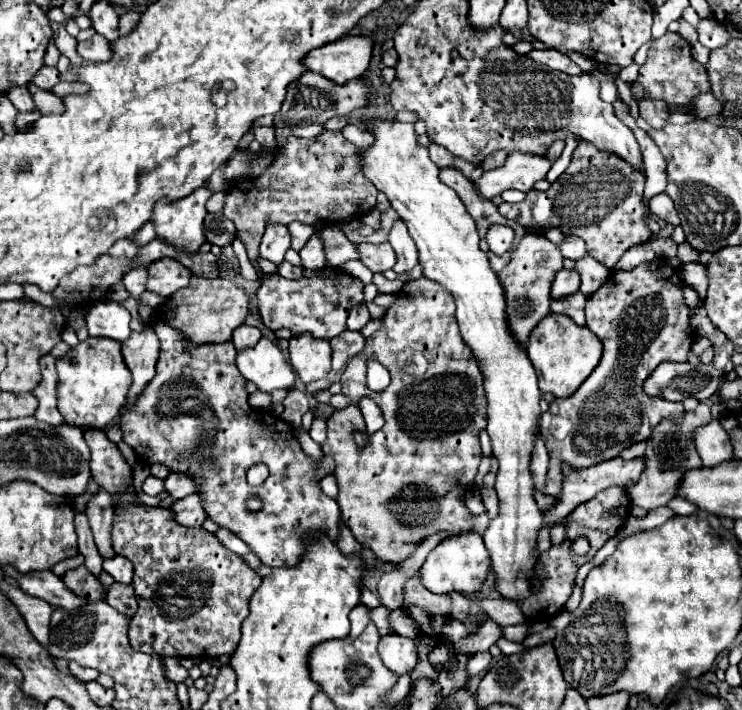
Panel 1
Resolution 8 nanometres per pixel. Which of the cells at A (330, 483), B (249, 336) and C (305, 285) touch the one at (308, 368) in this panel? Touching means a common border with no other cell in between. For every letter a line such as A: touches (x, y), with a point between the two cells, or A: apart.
A: apart
B: apart
C: touches (312, 335)

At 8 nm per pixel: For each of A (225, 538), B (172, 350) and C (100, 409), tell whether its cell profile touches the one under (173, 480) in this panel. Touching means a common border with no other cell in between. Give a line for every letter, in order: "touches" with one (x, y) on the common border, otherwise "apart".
A: apart
B: touches (188, 477)
C: apart

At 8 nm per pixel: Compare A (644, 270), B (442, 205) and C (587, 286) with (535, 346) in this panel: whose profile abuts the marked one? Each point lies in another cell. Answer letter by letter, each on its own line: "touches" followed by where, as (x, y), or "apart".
A: touches (594, 368)
B: touches (533, 368)
C: apart

